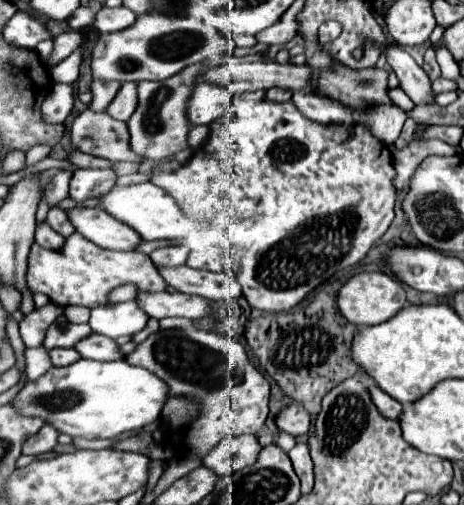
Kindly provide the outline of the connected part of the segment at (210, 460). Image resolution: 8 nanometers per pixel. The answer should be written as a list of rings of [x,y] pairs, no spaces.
[[[253,434],[231,436],[225,438],[215,450],[211,450],[203,458],[203,466],[215,470],[219,476],[229,476],[233,472],[239,472],[255,464],[259,452],[261,452],[261,444],[257,442],[257,436]]]

